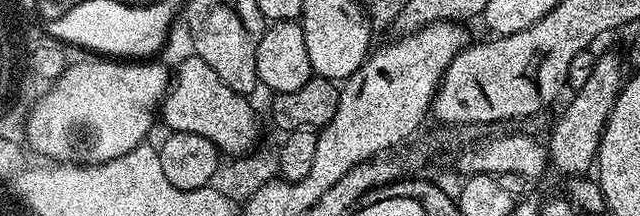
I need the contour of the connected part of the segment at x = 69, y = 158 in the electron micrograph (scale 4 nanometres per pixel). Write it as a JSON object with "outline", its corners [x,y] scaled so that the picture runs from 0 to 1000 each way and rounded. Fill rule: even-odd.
{"outline":[[[178,269],[141,273],[147,278],[128,278],[123,296],[111,292],[92,338],[89,366],[70,431],[72,463],[66,463],[66,481],[59,481],[59,505],[53,519],[53,556],[47,556],[47,648],[53,648],[53,685],[59,685],[59,704],[67,704],[69,718],[80,722],[97,755],[161,759],[163,750],[172,750],[175,731],[192,722],[200,694],[216,681],[233,634],[228,625],[233,620],[241,556],[244,574],[244,523],[248,514],[253,454],[258,444],[269,366],[267,319],[259,319],[253,296],[234,296],[241,287],[186,287]]]}

